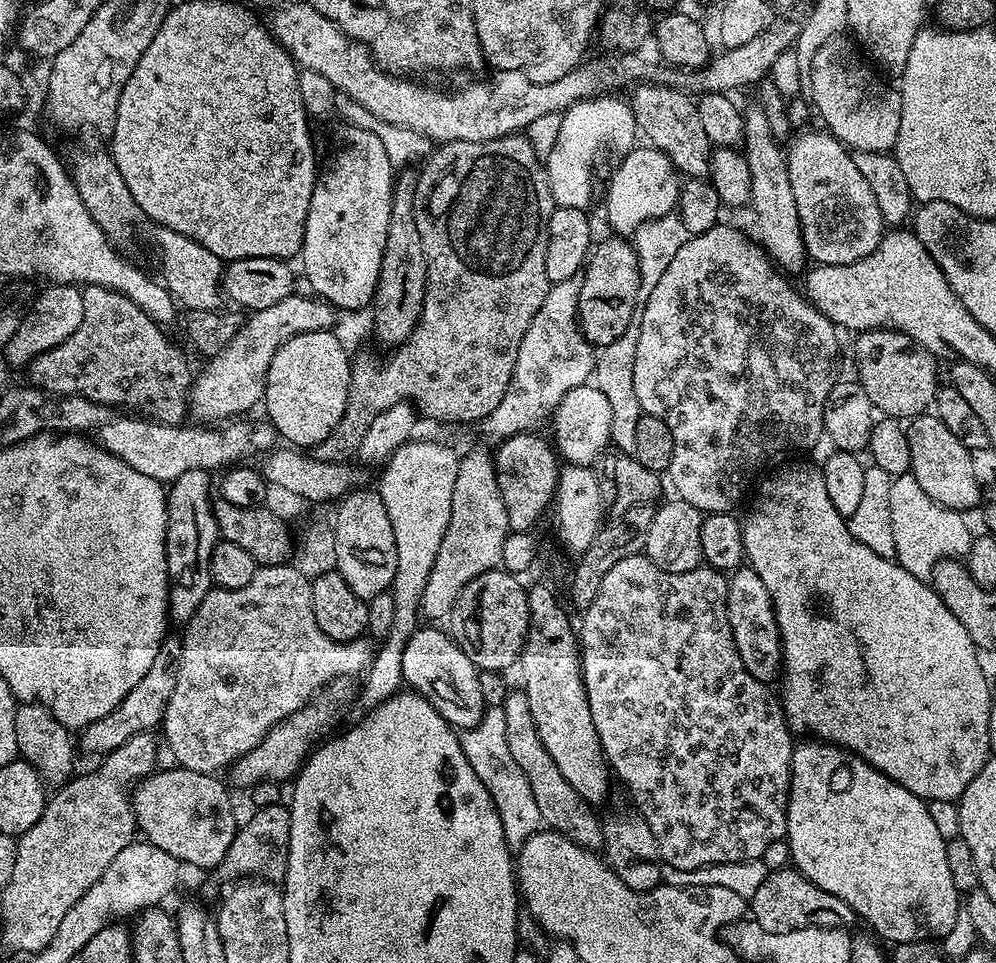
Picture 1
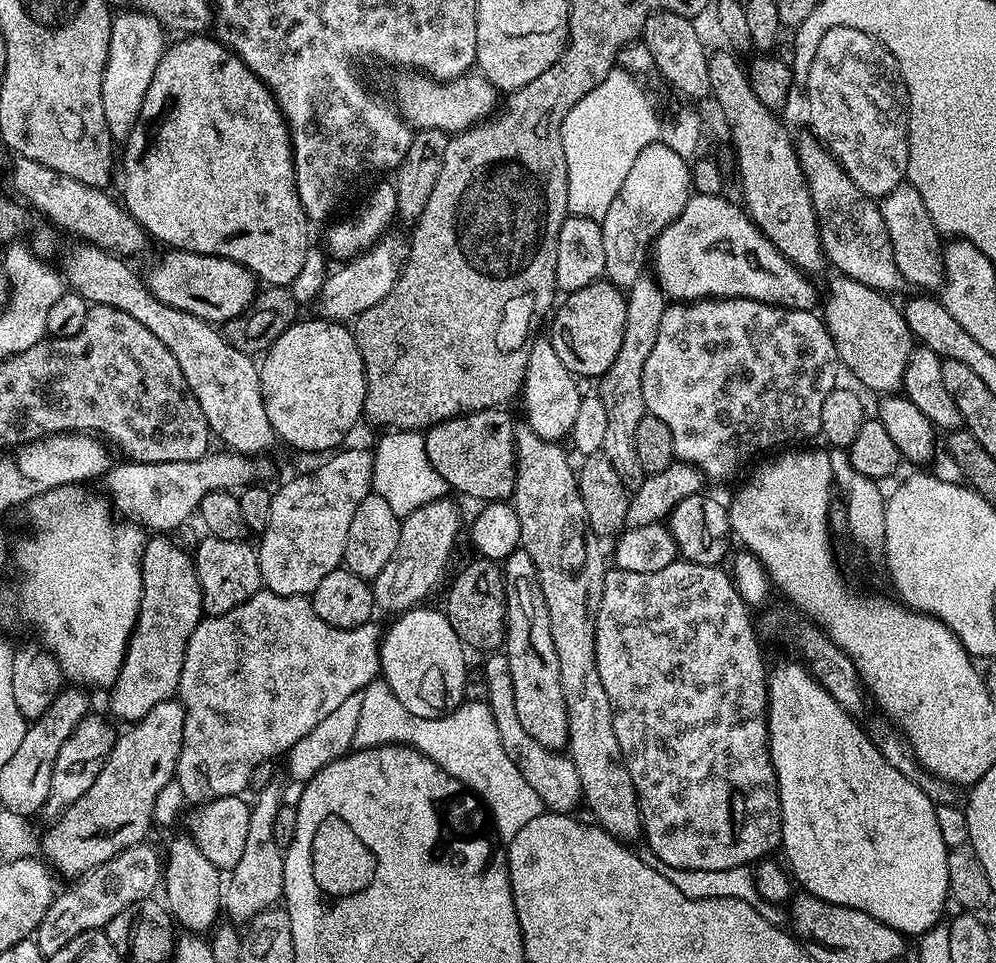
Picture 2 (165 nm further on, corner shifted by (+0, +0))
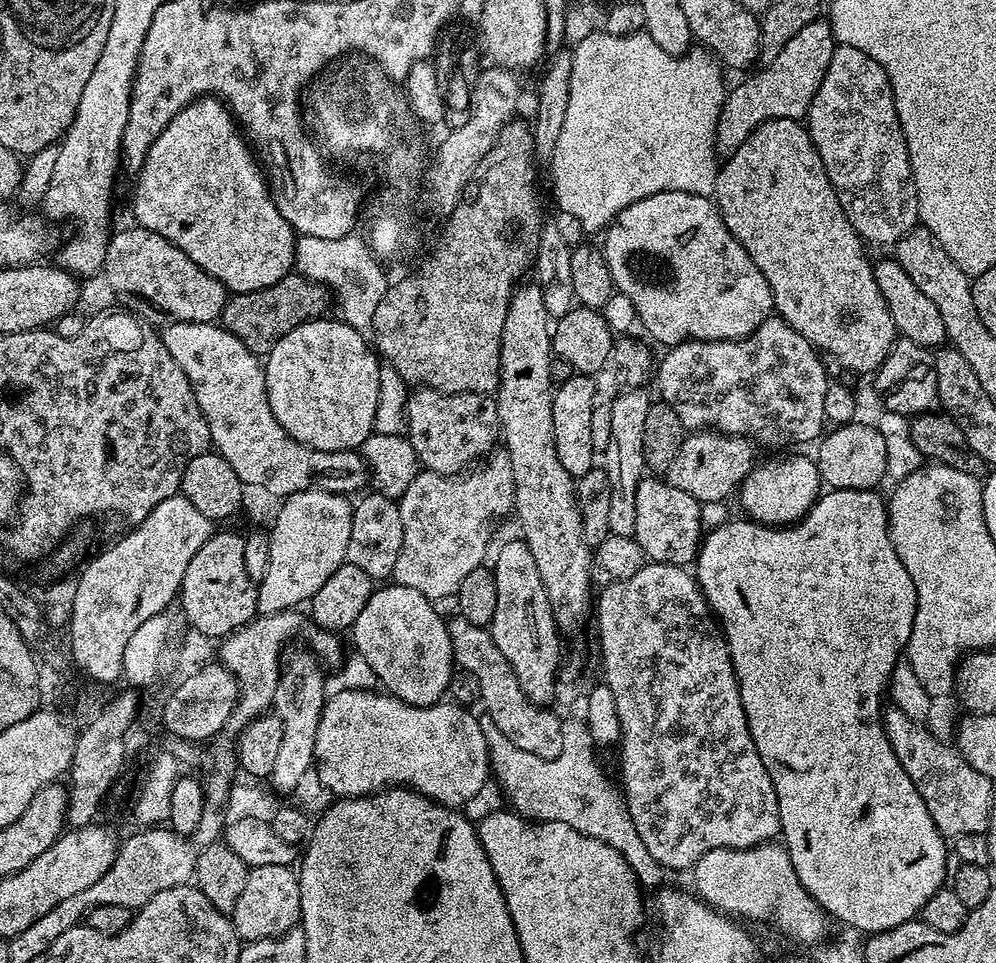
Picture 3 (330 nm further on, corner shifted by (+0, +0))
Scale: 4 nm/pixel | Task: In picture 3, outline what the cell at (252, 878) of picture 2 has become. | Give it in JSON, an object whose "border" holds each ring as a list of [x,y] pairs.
{"border":[[[307,647],[295,648],[283,653],[280,677],[276,689],[272,691],[272,708],[275,716],[282,722],[282,743],[278,745],[278,754],[274,757],[270,783],[280,792],[294,791],[313,767],[314,742],[326,699],[325,669]]]}

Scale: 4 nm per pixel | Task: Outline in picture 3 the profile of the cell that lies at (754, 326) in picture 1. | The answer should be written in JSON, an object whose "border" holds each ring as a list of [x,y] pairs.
{"border":[[[779,318],[763,320],[751,336],[745,336],[742,340],[685,340],[683,344],[671,345],[665,352],[668,353],[661,360],[659,358],[658,367],[654,372],[656,388],[660,391],[659,399],[663,403],[669,404],[674,410],[674,414],[678,414],[678,422],[682,422],[682,426],[686,430],[715,430],[724,432],[728,436],[747,436],[757,445],[773,444],[776,448],[784,448],[787,444],[808,444],[811,440],[816,442],[821,439],[826,428],[824,403],[830,377],[824,369],[821,353],[817,352],[816,347],[806,338],[802,338],[802,334],[798,334],[798,330],[794,330],[794,326],[790,326],[784,320]]]}

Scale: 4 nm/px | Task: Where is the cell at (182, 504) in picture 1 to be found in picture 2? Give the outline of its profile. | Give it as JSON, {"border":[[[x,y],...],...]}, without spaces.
{"border":[[[152,534],[144,541],[144,553],[140,559],[142,574],[142,602],[138,610],[136,625],[132,637],[128,640],[128,649],[122,662],[122,670],[112,683],[108,704],[112,712],[120,720],[135,722],[141,720],[158,702],[173,699],[180,691],[182,678],[182,662],[186,662],[186,646],[190,642],[190,634],[199,626],[204,616],[202,606],[202,590],[196,573],[196,562],[191,551],[179,548],[168,534]]]}

